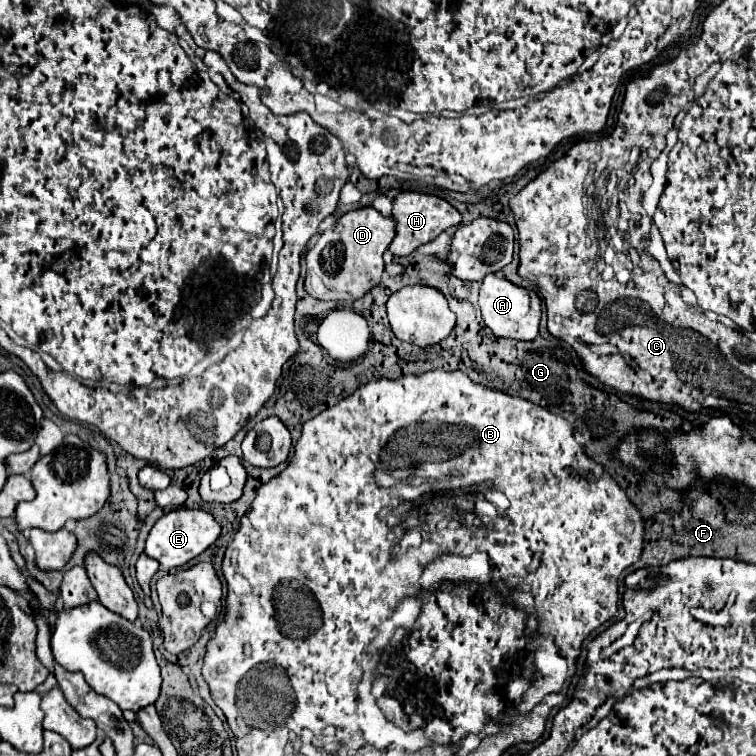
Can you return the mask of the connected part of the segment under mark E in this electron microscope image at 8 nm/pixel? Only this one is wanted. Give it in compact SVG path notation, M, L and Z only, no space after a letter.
M172 509L166 515L162 515L156 525L152 527L148 539L146 539L146 555L154 557L162 569L174 569L186 565L190 559L206 551L216 539L220 537L220 525L214 521L214 517L202 509Z

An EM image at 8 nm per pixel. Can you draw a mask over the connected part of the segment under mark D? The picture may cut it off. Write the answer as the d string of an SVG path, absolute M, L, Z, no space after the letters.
M362 207L356 211L348 211L342 217L338 217L336 225L328 231L324 231L318 239L318 243L306 253L306 291L316 299L360 299L366 291L370 291L376 283L380 283L384 275L384 259L382 253L390 247L394 239L394 219L378 213L374 207Z

